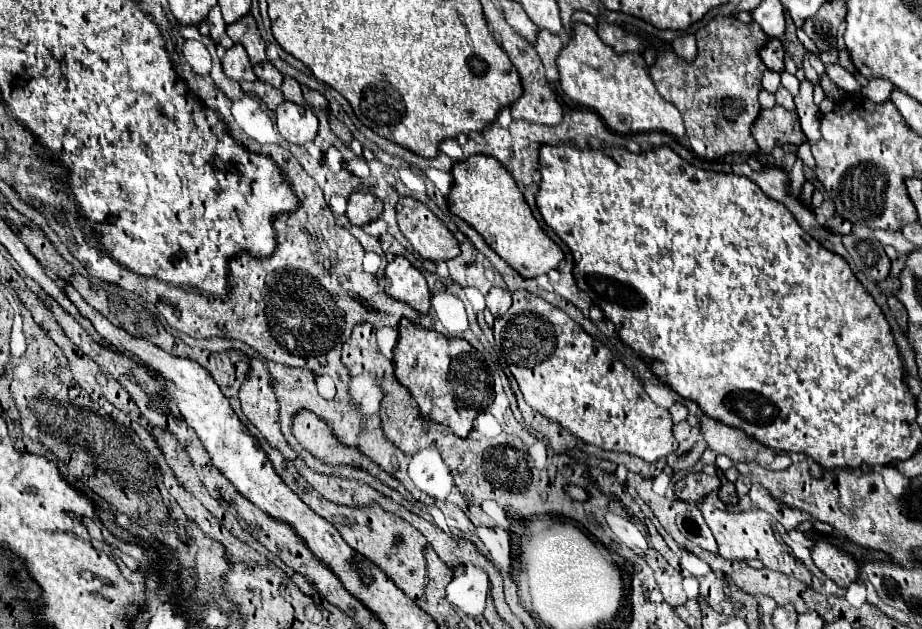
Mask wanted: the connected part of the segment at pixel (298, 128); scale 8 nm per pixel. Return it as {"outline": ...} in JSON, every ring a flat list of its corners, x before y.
{"outline":[[282,102,276,110,276,124,282,138,290,144,306,144,314,140,318,132,318,118,312,110,302,108,294,102]]}

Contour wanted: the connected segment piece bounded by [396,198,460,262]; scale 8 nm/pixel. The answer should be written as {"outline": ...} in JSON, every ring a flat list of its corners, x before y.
{"outline":[[402,198,396,206,396,218,400,232,422,258,440,262,460,254,452,232,418,200]]}

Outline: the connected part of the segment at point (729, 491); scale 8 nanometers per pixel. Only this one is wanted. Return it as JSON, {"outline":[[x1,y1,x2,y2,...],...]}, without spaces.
{"outline":[[718,470,716,474,718,474,720,482,722,482,722,486,720,486,720,492,718,492,720,500,722,500,726,506,736,506,736,504,738,504,738,494,736,494,736,488,734,488,734,484,732,484,730,480,726,480,726,476,724,476,724,472,722,472,722,470]]}

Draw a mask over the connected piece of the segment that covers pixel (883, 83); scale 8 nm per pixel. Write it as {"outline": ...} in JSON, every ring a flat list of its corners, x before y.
{"outline":[[870,80,868,86,862,88,862,96,872,100,872,102,886,102,890,98,890,92,892,92,892,82,888,80]]}

